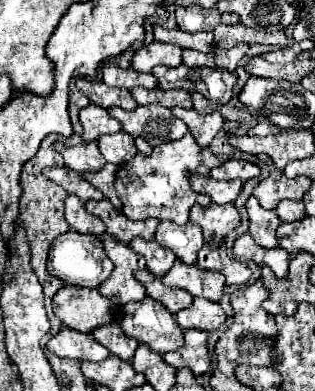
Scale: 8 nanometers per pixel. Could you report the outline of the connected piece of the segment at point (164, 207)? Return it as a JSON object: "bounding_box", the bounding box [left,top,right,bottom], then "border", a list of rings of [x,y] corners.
{"bounding_box":[114,133,220,225],"border":[[[190,133],[184,135],[180,141],[162,143],[158,147],[154,147],[150,157],[136,153],[136,157],[132,161],[124,163],[118,169],[116,181],[114,181],[116,193],[122,201],[122,213],[134,221],[154,217],[158,221],[168,219],[178,225],[186,225],[188,211],[196,201],[202,207],[210,205],[208,195],[200,195],[196,191],[192,191],[188,177],[190,177],[190,173],[208,175],[208,171],[216,165],[220,165],[220,161],[214,157],[214,153],[210,153],[208,147],[198,147],[198,143],[192,139]]]}

